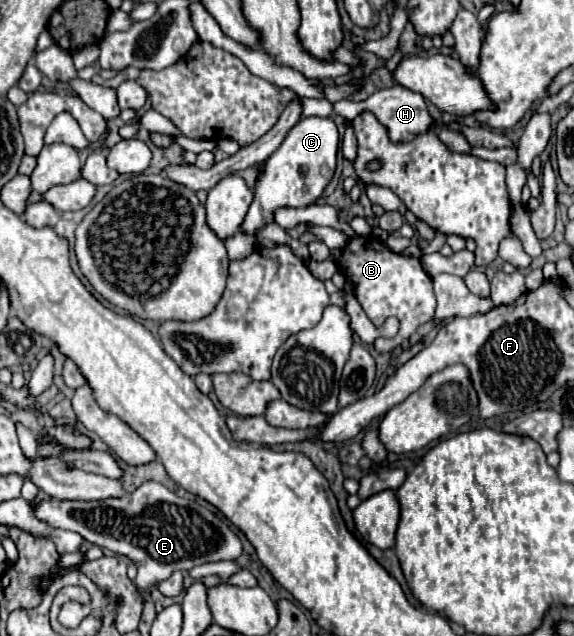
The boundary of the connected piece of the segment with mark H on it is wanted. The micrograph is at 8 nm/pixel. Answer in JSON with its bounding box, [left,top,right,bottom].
[334,86,440,142]

